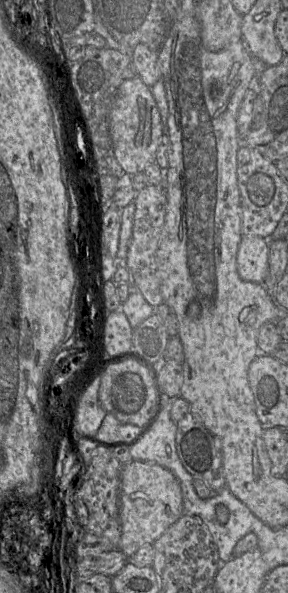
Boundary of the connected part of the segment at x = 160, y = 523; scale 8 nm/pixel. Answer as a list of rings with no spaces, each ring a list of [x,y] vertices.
[[[131,460],[121,464],[121,538],[118,548],[127,557],[131,557],[144,545],[153,544],[183,514],[180,483],[170,470],[149,461]]]

